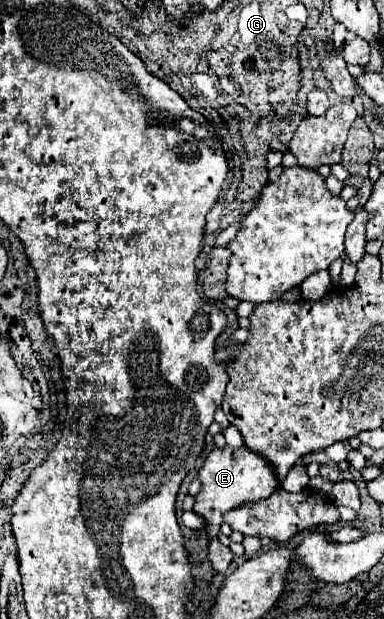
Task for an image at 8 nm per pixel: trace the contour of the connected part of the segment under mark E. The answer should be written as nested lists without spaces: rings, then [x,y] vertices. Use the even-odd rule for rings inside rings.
[[[226,446],[222,450],[214,448],[206,456],[206,460],[198,472],[198,478],[202,482],[202,490],[196,496],[194,512],[198,516],[202,516],[206,522],[206,526],[202,528],[202,534],[208,540],[218,536],[220,526],[224,522],[222,518],[226,512],[240,508],[240,506],[246,506],[250,502],[264,500],[272,492],[276,492],[276,488],[278,488],[278,480],[274,478],[274,470],[270,470],[270,466],[266,466],[266,462],[262,462],[262,458],[258,458],[256,454],[250,454],[250,450],[246,450],[244,446],[242,448]]]

